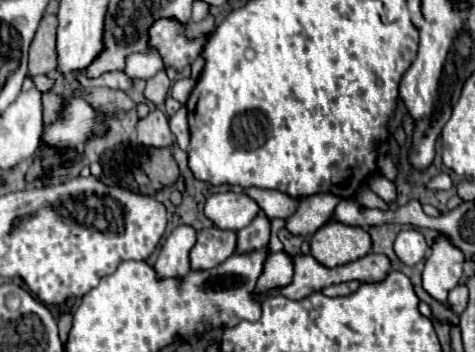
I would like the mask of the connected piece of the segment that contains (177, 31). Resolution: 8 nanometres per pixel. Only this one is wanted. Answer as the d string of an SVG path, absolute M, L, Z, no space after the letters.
M159 18L155 20L149 30L149 50L157 52L167 68L173 68L175 72L183 72L191 62L201 54L205 46L205 36L199 38L187 38L185 36L185 24L181 24L175 18Z

